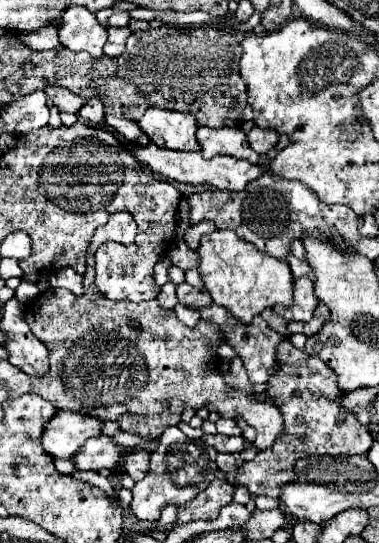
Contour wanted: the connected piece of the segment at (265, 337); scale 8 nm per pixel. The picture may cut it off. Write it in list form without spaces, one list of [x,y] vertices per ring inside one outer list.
[[[211,303],[207,307],[201,309],[201,319],[209,319],[209,321],[215,321],[223,331],[225,331],[225,337],[227,337],[227,343],[239,353],[247,373],[249,373],[249,379],[253,383],[267,383],[267,379],[277,371],[277,345],[285,339],[283,333],[277,333],[275,329],[269,327],[269,323],[257,315],[253,319],[253,323],[245,325],[243,321],[235,319],[225,307],[217,305],[217,303]]]

